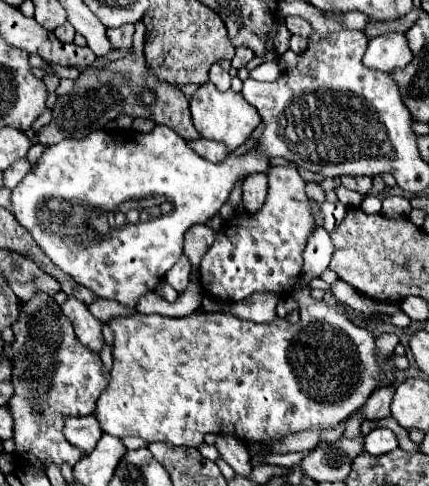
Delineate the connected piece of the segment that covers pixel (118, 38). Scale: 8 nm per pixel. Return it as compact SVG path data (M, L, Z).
M125 24L125 26L119 26L119 28L109 28L107 36L109 36L111 44L119 50L119 48L131 48L133 32L135 32L133 24Z

